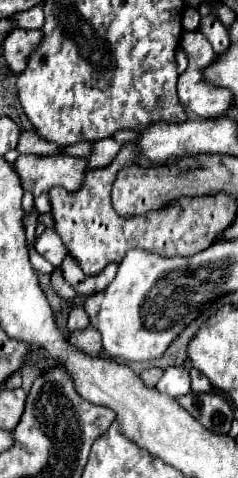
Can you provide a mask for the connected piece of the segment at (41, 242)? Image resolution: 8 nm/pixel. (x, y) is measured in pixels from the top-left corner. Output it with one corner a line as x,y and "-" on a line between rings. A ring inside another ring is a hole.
47,228
39,240
37,240
37,252
49,260
53,266
59,266
63,262
63,258
67,256
67,250
65,250
65,244
63,240
59,238
59,234
53,230
53,228

